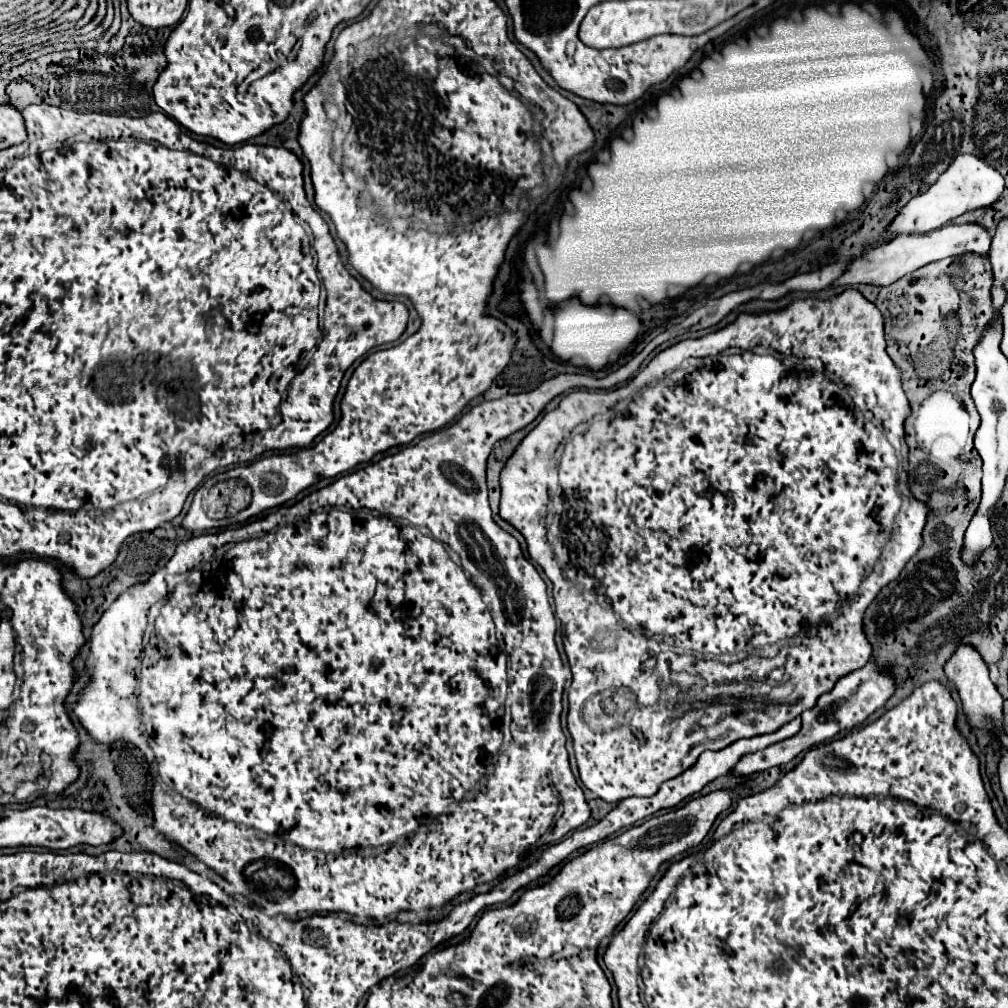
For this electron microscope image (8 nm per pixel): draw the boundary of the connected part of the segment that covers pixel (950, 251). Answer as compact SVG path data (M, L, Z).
M962 223L962 225L944 225L932 233L914 233L914 235L900 235L894 237L892 241L884 243L882 247L876 247L872 251L868 251L866 255L854 259L844 273L832 283L832 287L840 287L840 285L876 285L876 287L886 287L890 283L894 283L896 279L946 257L952 255L964 255L964 253L980 253L986 255L992 243L992 235L986 227L978 225L978 223Z

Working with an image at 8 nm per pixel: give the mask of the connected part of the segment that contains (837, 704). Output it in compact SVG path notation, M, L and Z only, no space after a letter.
M868 661L860 671L852 671L852 675L846 675L844 679L840 679L840 683L836 683L836 687L828 695L822 695L812 711L802 713L802 729L794 737L774 743L762 751L754 751L752 755L742 755L740 761L730 769L730 773L734 777L752 777L756 773L764 773L770 767L786 765L798 753L802 753L826 739L836 737L842 731L850 731L856 725L860 725L868 715L872 715L878 707L882 707L890 695L892 695L892 679L888 679L888 675L876 671L876 667L872 667L872 661Z

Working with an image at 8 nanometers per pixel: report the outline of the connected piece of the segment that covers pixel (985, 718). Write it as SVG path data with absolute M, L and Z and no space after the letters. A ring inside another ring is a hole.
M960 643L956 647L956 651L952 653L952 657L946 661L944 665L944 673L948 677L948 681L952 681L960 693L962 699L962 707L968 715L968 723L972 729L984 727L988 731L994 733L994 729L1000 729L1000 707L1002 707L1002 695L998 693L996 685L990 681L988 675L988 665L984 663L982 655L972 647L972 645L964 645Z

